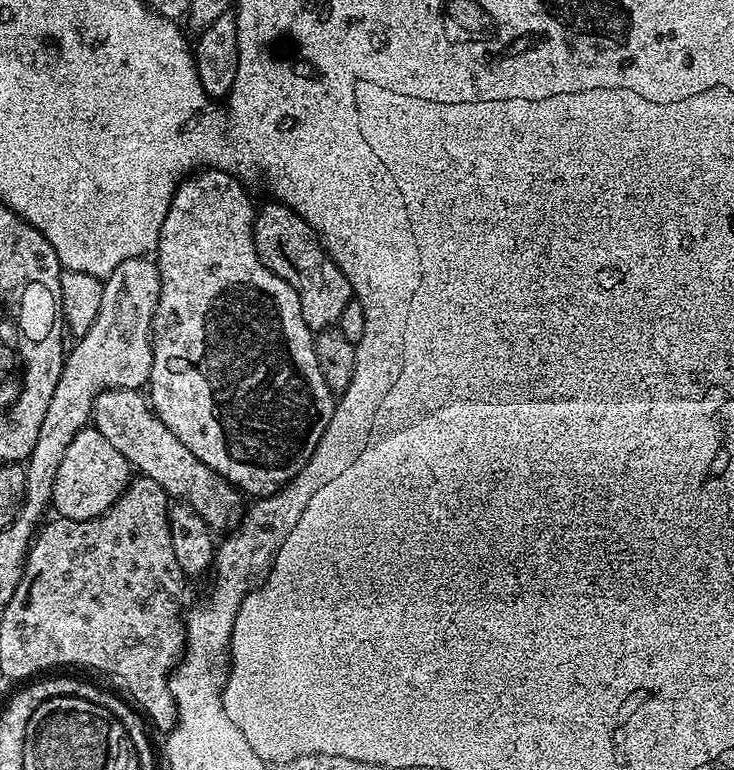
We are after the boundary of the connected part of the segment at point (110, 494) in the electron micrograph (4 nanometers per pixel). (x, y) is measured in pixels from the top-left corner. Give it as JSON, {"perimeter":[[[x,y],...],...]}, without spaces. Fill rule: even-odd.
{"perimeter":[[[95,426],[84,428],[74,438],[74,442],[70,442],[70,446],[62,458],[62,466],[58,466],[58,474],[52,491],[52,504],[60,511],[57,513],[65,520],[89,520],[100,516],[128,486],[130,482],[128,472],[130,473],[128,460],[122,458],[122,454],[118,454],[118,450],[114,450],[114,446],[110,446],[110,442],[106,442],[106,438],[102,438],[100,431]]]}

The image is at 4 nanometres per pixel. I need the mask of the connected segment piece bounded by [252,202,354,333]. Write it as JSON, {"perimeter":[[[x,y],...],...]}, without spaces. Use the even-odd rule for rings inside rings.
{"perimeter":[[[279,202],[267,203],[261,208],[259,205],[252,222],[254,250],[262,266],[278,274],[298,294],[302,318],[313,333],[336,326],[339,315],[354,298],[346,274],[332,261],[332,255],[320,243],[320,235],[297,212]]]}

